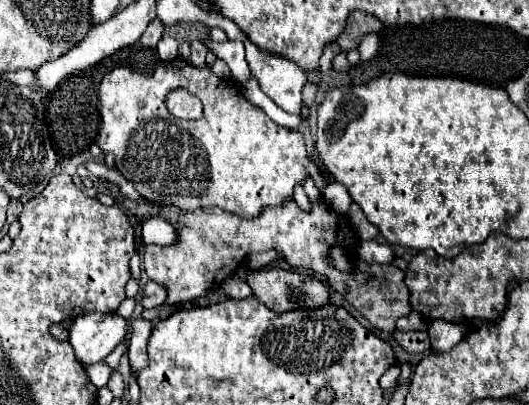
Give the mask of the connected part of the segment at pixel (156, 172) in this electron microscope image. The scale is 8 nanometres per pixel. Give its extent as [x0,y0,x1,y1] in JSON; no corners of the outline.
[97,43,327,219]

